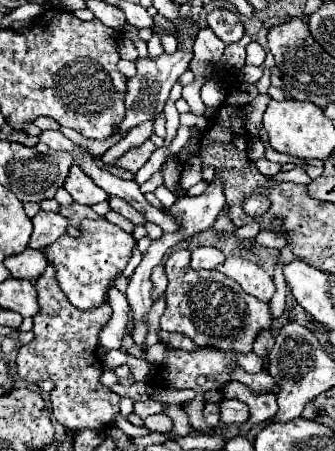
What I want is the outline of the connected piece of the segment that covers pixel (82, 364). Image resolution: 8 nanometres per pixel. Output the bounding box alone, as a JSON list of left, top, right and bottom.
[17,266,119,430]

